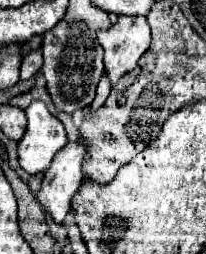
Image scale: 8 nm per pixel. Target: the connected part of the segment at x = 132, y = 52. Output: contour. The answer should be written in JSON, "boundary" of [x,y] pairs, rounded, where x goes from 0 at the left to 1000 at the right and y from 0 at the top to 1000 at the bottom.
{"boundary":[[[573,63],[573,87],[534,118],[476,118],[466,142],[505,189],[505,283],[534,307],[534,339],[563,339],[612,283],[650,276],[680,220],[728,181],[728,102],[709,63]]]}

